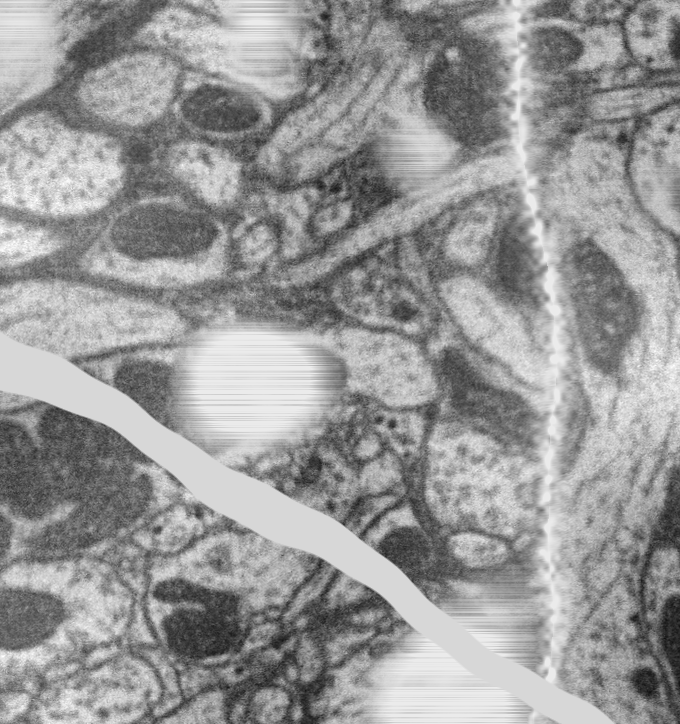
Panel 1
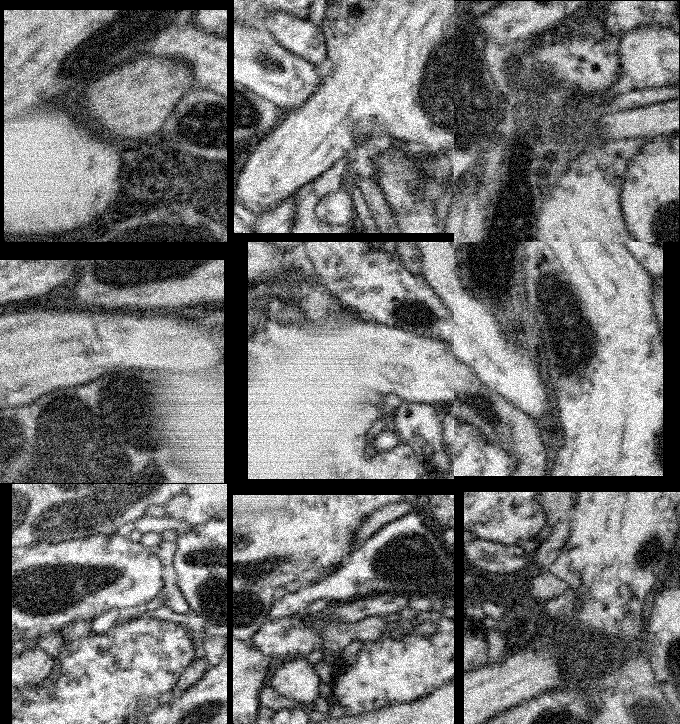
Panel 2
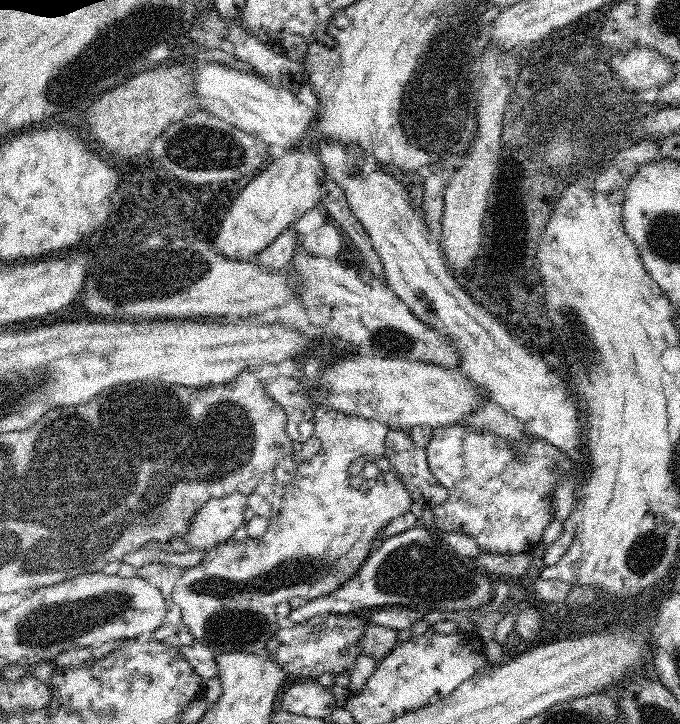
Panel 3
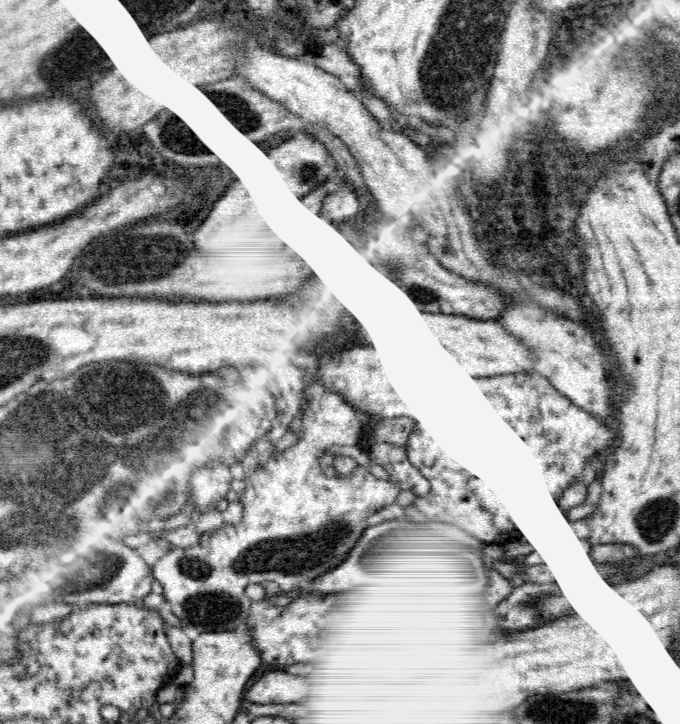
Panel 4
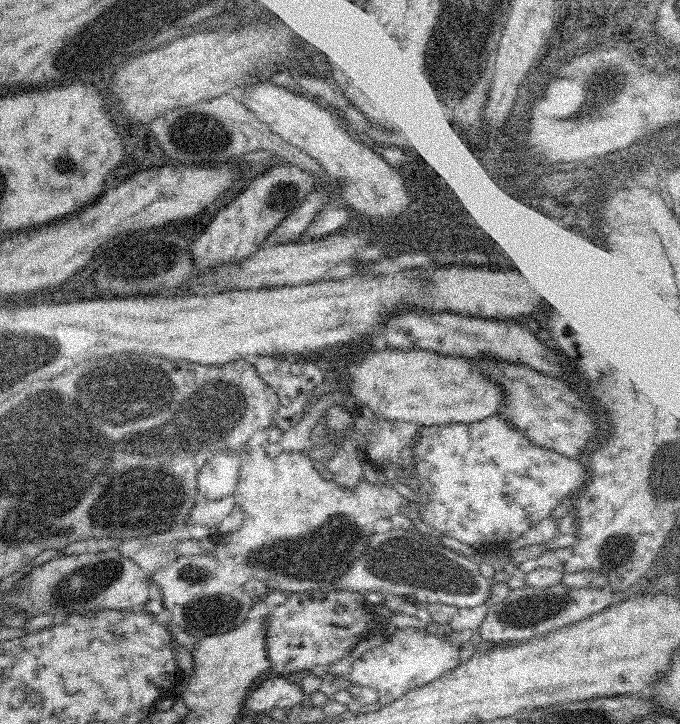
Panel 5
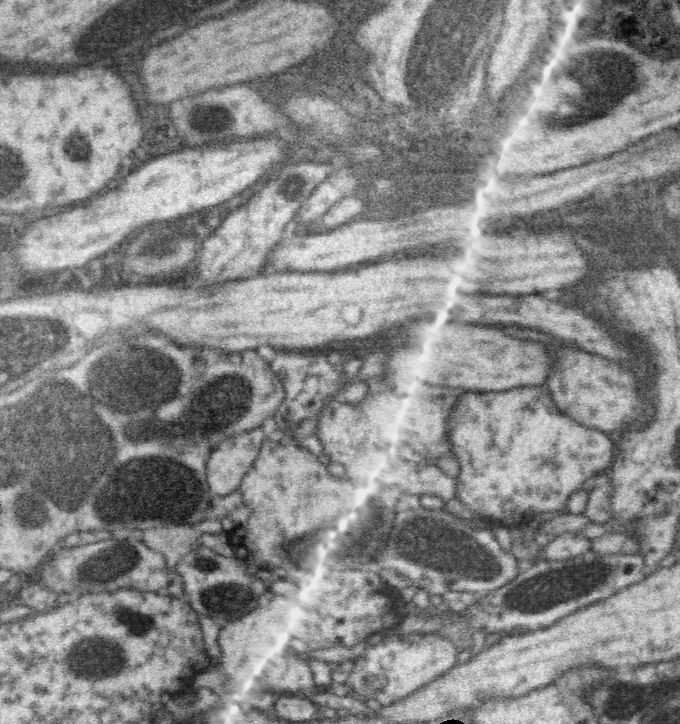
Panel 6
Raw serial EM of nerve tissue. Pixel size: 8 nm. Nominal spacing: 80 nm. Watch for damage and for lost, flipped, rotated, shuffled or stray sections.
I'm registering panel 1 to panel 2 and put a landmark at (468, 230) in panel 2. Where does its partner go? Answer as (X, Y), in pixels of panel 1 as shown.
(485, 216)

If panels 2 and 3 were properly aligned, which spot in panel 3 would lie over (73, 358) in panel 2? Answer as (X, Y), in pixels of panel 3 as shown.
(75, 378)

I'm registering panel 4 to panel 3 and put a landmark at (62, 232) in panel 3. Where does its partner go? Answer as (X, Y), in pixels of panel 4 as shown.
(47, 213)

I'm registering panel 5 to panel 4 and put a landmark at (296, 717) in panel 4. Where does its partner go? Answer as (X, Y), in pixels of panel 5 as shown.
(297, 720)

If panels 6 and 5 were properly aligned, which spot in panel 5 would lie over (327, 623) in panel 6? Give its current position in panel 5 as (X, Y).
(313, 643)

